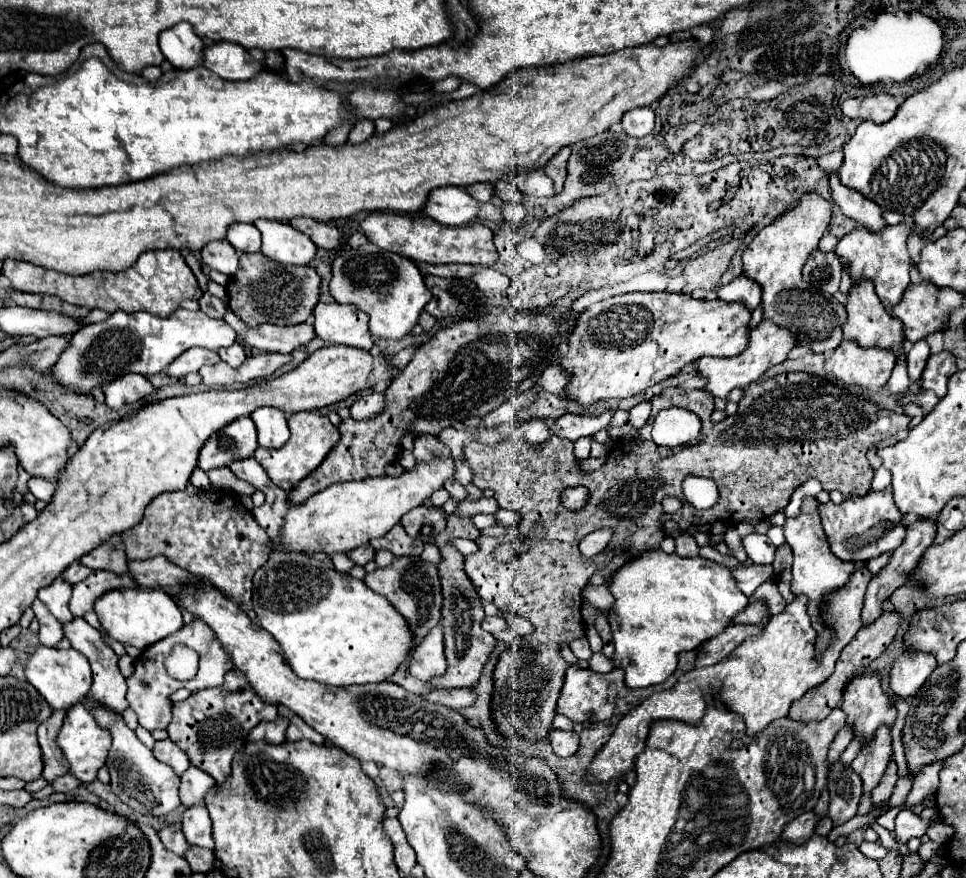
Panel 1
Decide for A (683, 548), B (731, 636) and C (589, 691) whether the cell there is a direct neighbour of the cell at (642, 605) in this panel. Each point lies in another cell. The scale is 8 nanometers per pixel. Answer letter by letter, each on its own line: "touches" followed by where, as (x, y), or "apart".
A: touches (685, 557)
B: touches (714, 637)
C: touches (624, 679)

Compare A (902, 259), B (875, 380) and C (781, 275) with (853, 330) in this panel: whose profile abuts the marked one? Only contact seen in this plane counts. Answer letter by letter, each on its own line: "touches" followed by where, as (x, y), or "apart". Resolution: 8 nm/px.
A: touches (875, 291)
B: touches (871, 348)
C: touches (845, 320)

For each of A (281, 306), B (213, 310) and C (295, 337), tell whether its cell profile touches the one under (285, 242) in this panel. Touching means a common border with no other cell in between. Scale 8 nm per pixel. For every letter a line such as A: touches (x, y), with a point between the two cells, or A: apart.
A: touches (281, 263)
B: apart
C: apart

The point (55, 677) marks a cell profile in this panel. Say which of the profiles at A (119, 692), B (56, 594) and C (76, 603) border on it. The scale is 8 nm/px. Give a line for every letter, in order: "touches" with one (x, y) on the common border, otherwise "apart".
A: touches (89, 665)
B: apart
C: apart

